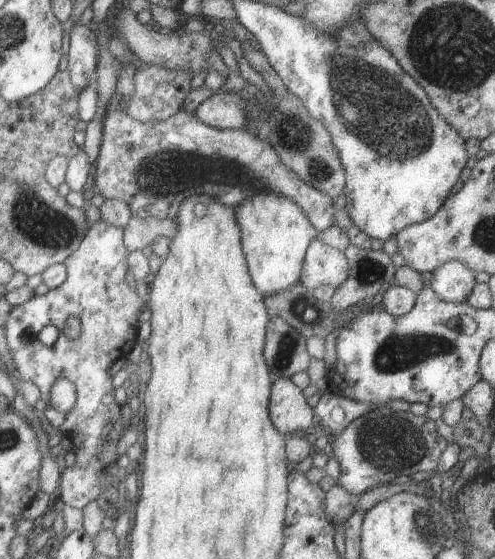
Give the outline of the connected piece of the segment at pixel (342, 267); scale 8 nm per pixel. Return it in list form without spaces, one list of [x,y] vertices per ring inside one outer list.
[[[314,236],[308,243],[299,274],[298,284],[306,290],[317,286],[340,286],[348,274],[348,265],[343,251],[324,244]]]

